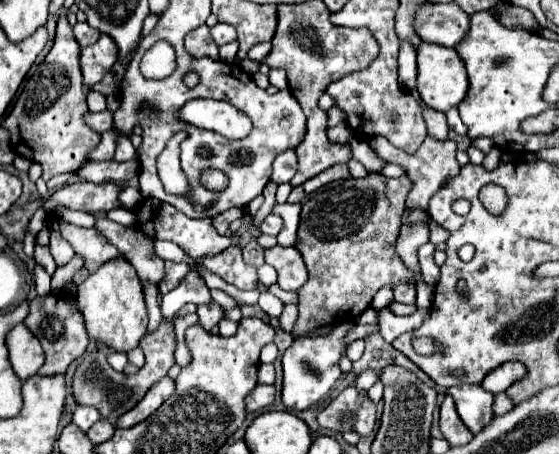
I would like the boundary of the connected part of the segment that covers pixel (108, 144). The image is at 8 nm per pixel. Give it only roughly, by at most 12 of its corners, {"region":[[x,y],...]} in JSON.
{"region":[[105,132],[91,160],[111,160],[115,132]]}

